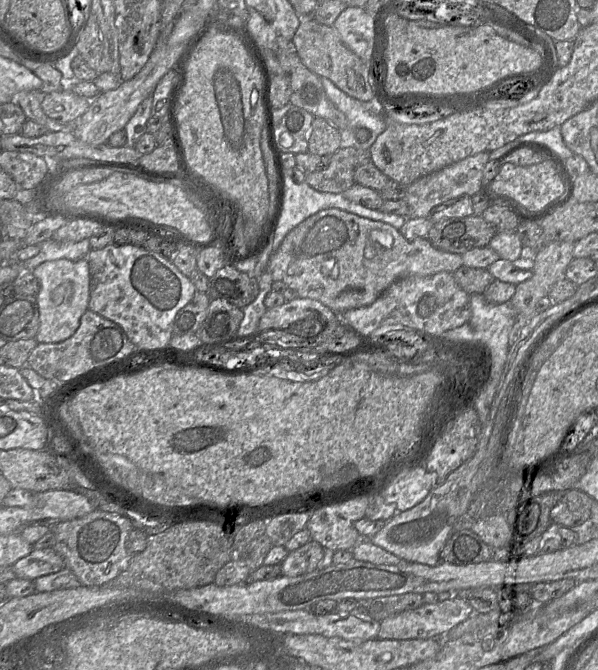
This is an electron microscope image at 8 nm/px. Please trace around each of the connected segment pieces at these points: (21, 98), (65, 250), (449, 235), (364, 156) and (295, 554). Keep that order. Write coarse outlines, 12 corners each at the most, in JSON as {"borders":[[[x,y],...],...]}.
{"borders":[[[21,91],[11,102],[28,120],[49,132],[73,132],[74,123],[59,123],[41,108],[41,91]],[[88,238],[78,242],[41,243],[37,255],[22,262],[33,271],[46,261],[86,258]],[[482,216],[431,223],[426,239],[459,255],[489,245],[496,228]],[[339,148],[326,168],[306,173],[319,192],[343,193],[368,150]],[[310,540],[289,552],[282,576],[295,577],[315,571],[324,547]]]}

